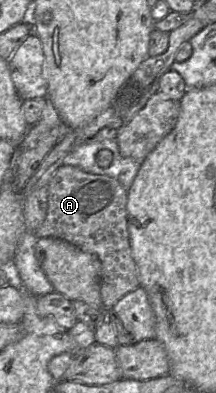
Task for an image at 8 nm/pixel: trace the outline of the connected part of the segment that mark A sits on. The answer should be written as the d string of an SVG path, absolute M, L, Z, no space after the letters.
M63 165L48 184L47 216L34 233L37 238L64 240L98 257L101 263L103 308L112 309L126 294L140 287L128 232L127 200L128 190L117 179Z

